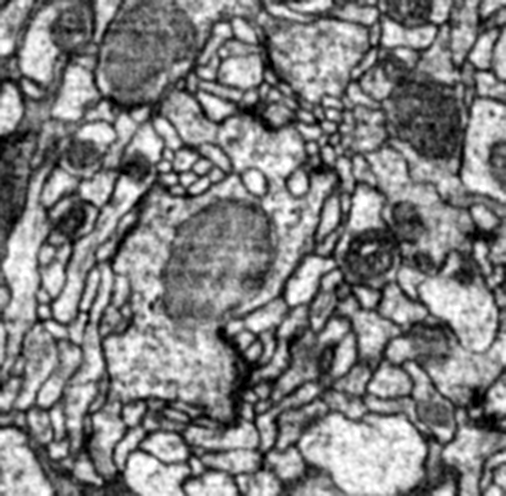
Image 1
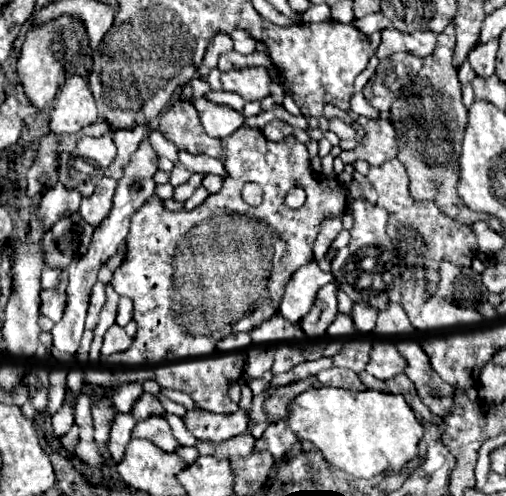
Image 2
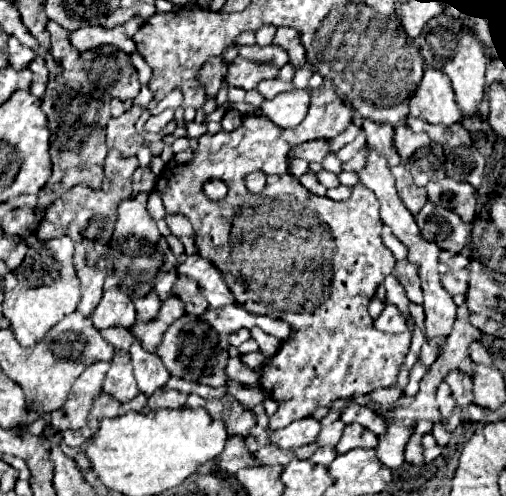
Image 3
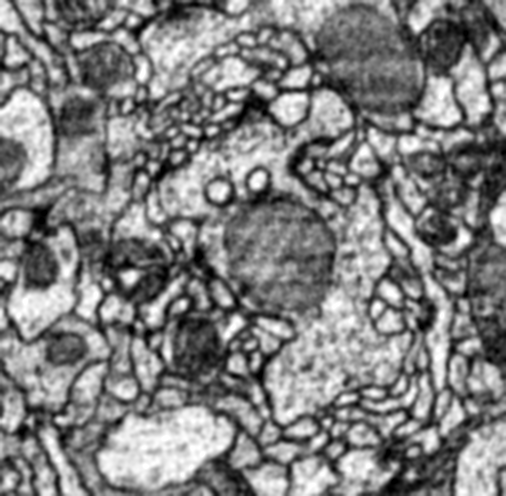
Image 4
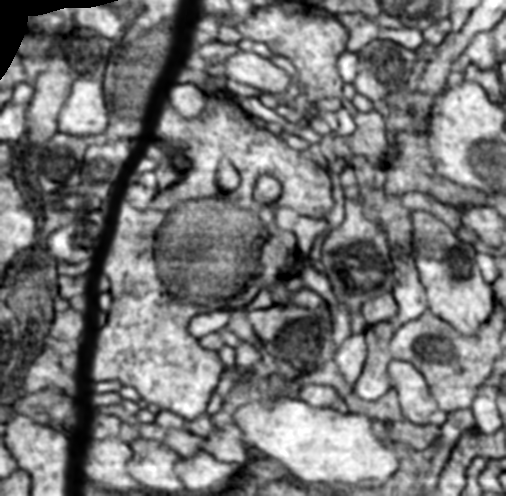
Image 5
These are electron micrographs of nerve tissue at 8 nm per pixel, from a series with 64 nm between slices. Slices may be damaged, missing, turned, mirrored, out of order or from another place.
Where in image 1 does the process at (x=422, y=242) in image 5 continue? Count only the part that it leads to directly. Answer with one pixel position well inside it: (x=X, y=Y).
(x=459, y=295)

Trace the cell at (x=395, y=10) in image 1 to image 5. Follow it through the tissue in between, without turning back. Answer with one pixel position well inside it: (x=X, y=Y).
(x=419, y=0)

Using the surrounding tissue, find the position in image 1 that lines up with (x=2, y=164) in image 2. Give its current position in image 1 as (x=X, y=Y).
(x=1, y=152)

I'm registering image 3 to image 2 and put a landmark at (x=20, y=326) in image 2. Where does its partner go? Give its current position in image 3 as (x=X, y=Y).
(x=487, y=301)

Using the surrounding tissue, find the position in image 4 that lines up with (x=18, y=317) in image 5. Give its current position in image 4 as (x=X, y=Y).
(x=504, y=314)

